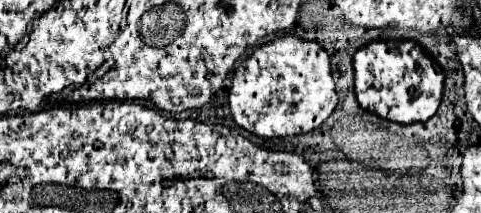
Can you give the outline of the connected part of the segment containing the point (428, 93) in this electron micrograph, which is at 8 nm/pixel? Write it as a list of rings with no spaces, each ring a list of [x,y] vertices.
[[[373,41],[353,57],[355,95],[365,111],[395,123],[427,121],[435,115],[443,95],[443,75],[433,67],[429,53],[415,41]]]

